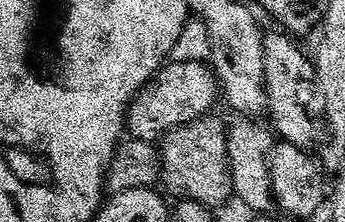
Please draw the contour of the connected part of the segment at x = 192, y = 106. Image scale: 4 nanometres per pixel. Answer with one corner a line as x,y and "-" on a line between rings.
200,60
165,62
128,103
126,132
135,139
159,141
170,129
209,115
216,96
218,100
218,81
207,63

